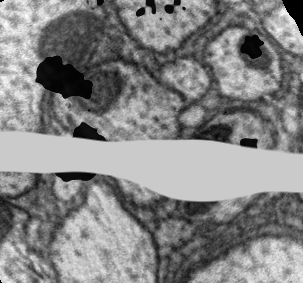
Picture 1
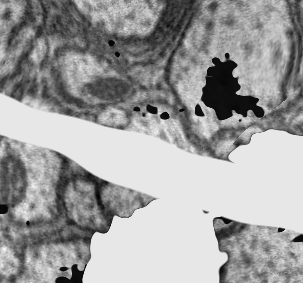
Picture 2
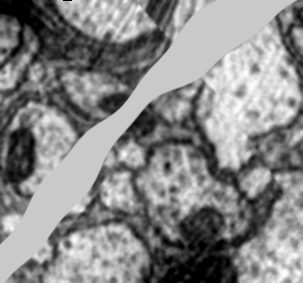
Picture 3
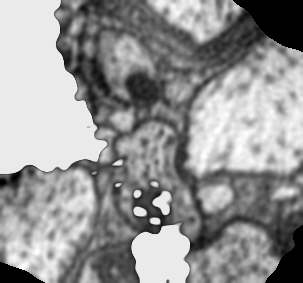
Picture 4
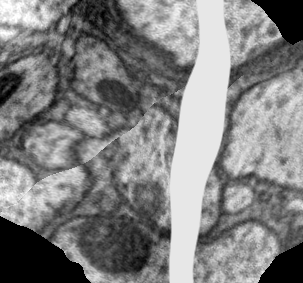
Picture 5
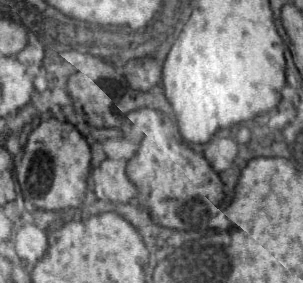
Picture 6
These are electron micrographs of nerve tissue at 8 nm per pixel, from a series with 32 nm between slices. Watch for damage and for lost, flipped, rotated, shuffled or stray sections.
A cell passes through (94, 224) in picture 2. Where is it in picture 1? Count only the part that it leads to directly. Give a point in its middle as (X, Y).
(187, 75)

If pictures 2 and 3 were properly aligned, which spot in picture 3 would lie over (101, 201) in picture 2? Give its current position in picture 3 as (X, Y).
(136, 185)

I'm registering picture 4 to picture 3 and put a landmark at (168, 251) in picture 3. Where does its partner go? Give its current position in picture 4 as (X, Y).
(113, 221)

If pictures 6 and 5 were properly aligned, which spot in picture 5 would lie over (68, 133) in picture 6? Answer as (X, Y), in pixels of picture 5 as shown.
(47, 79)

